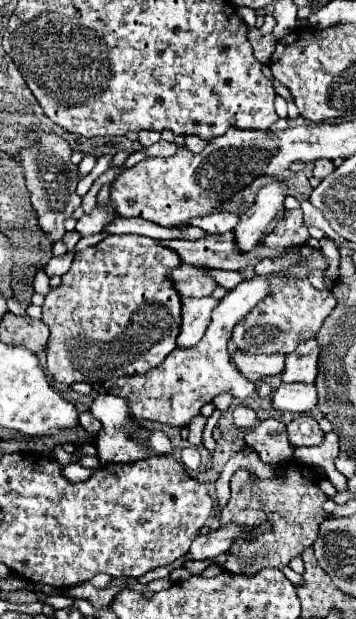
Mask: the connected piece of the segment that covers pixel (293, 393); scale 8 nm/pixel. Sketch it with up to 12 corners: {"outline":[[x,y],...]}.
{"outline":[[280,384],[274,408],[304,414],[316,406],[310,384]]}

